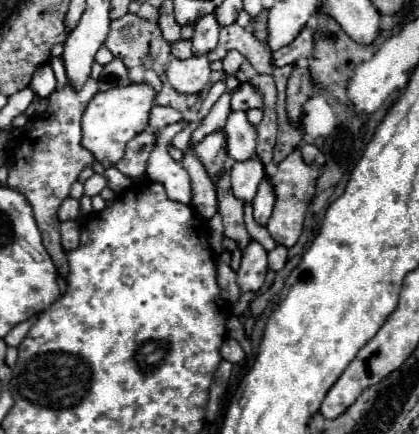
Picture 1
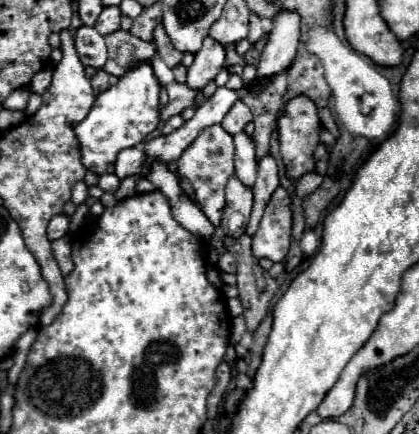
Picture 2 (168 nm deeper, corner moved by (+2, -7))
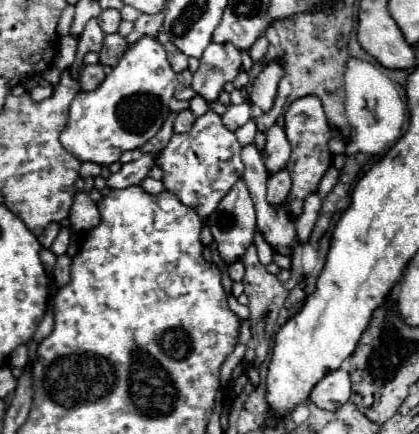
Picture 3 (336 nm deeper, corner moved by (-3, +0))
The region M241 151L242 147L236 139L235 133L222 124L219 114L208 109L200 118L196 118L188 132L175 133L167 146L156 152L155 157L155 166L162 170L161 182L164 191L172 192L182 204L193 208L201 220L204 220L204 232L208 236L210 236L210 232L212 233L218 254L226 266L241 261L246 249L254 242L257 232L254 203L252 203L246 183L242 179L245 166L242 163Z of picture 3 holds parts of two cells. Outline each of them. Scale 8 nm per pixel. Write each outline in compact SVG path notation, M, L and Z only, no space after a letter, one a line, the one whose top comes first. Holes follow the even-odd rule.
M208 109L200 118L196 118L188 132L175 133L167 146L156 152L155 166L162 170L164 191L172 192L182 204L198 213L204 220L204 232L208 236L207 217L244 175L241 151L235 133L222 124L219 114Z
M243 179L234 184L228 194L220 200L214 212L210 213L210 216L207 217L207 227L216 242L218 254L226 266L241 261L246 249L254 242L257 232L254 203L252 203L252 198Z

